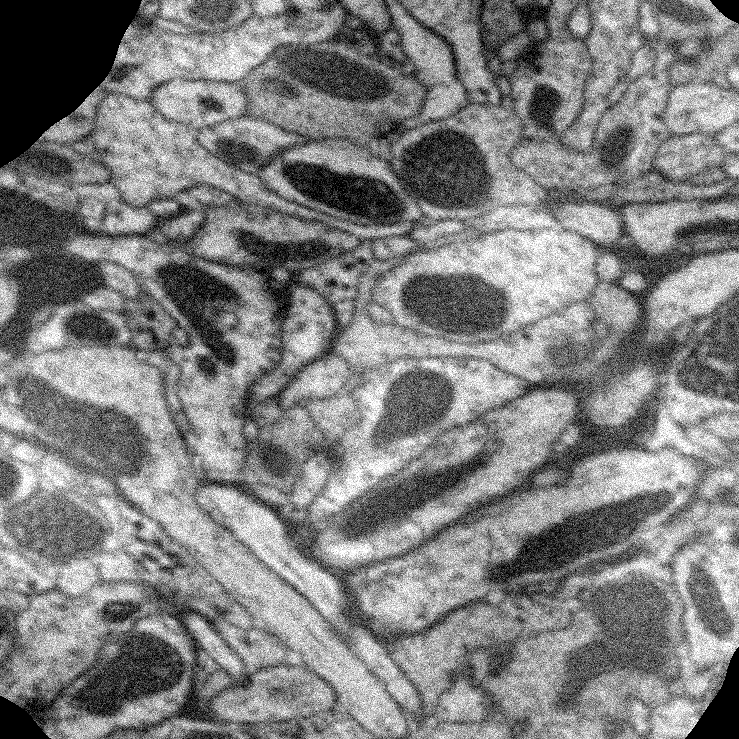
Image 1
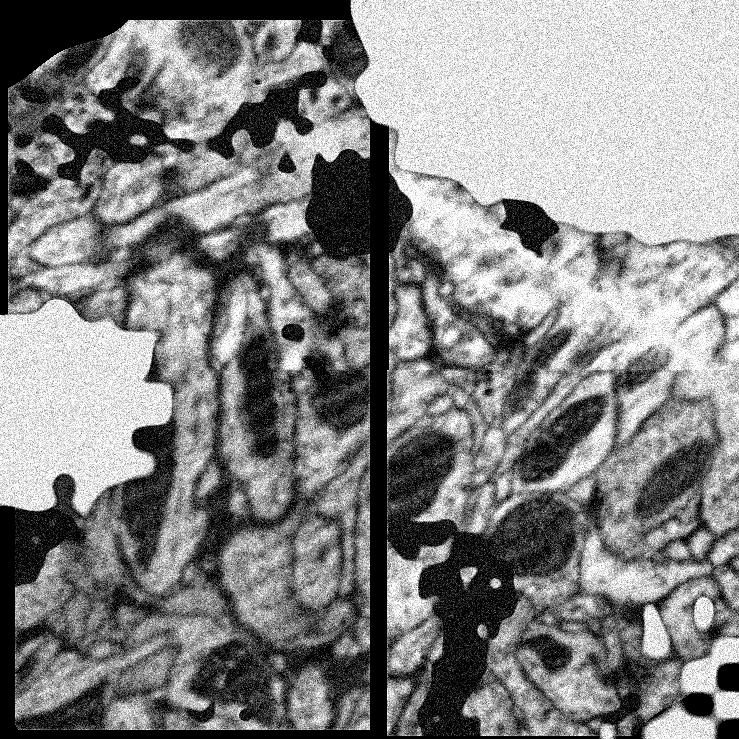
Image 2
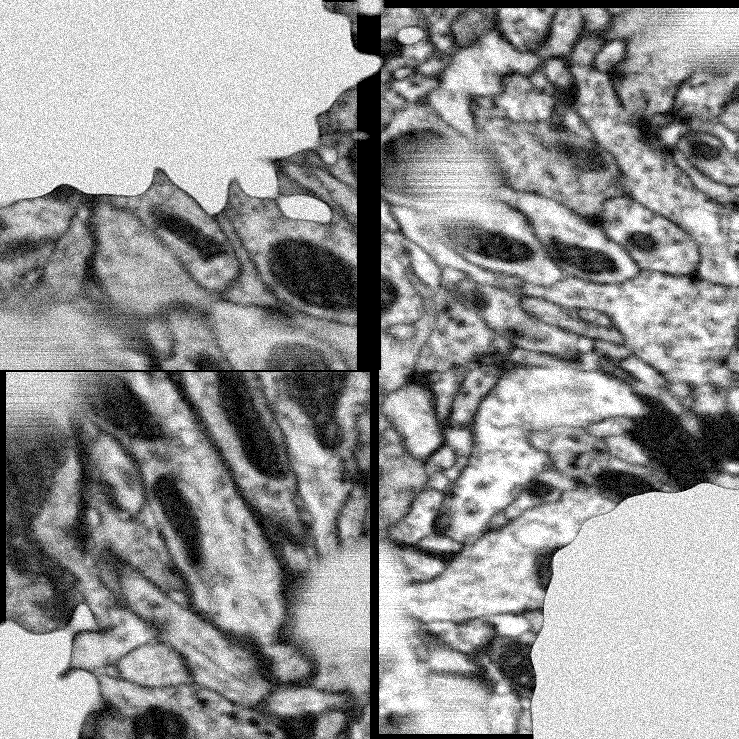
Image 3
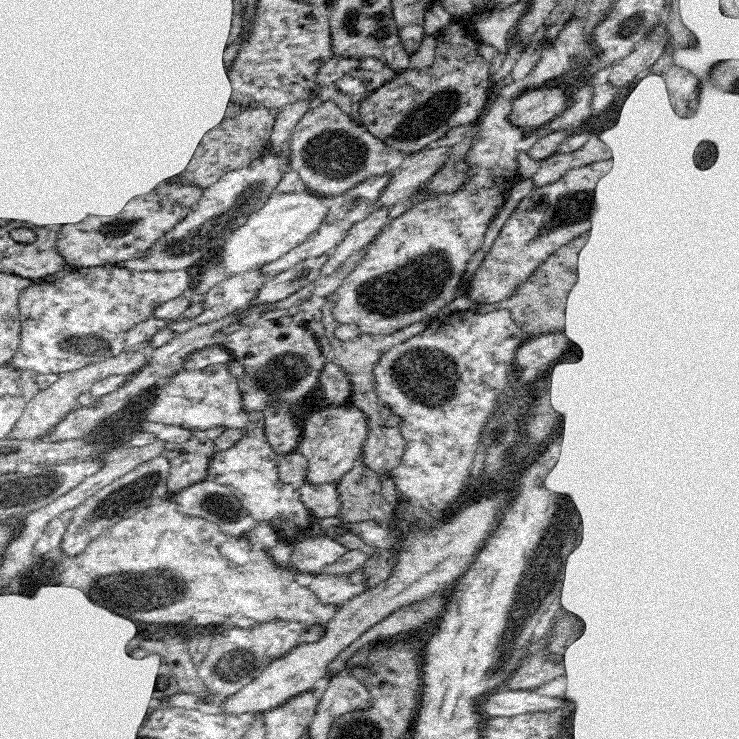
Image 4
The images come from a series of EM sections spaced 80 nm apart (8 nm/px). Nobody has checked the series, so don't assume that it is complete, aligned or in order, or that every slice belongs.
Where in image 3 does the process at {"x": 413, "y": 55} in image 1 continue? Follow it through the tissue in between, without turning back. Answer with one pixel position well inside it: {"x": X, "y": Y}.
{"x": 477, "y": 71}

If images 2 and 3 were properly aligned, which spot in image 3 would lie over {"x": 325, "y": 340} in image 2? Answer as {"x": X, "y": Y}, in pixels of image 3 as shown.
{"x": 348, "y": 450}

